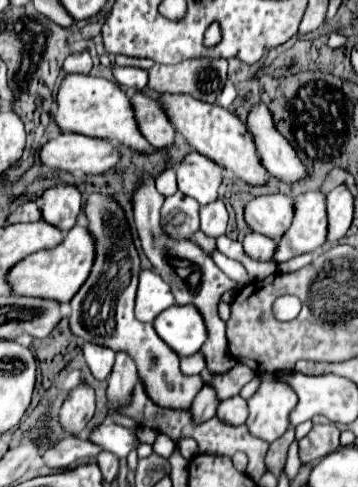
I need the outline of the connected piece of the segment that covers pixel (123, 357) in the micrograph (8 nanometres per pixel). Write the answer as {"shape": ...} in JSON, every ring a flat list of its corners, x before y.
{"shape":[[118,352,114,368,108,376,110,408,116,408,118,404,126,404,126,400,130,398,130,388,134,388,138,378,140,376,138,376,134,360,130,360,130,356,126,352]]}

